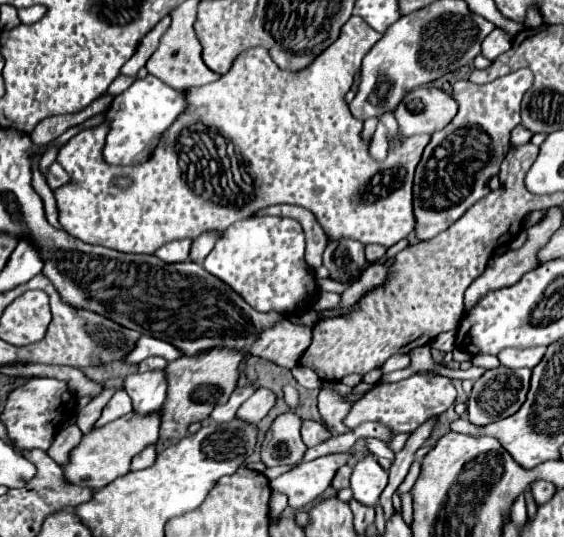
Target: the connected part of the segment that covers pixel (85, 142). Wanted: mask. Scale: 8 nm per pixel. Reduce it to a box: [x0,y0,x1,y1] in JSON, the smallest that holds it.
[55,17,431,253]

